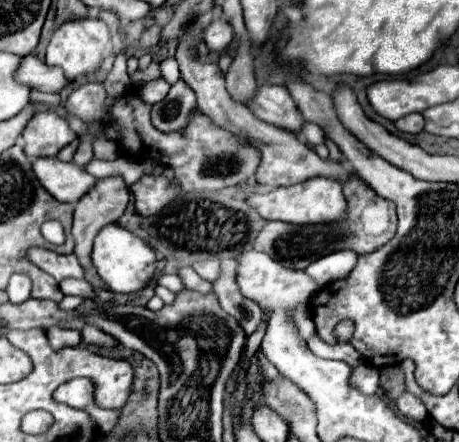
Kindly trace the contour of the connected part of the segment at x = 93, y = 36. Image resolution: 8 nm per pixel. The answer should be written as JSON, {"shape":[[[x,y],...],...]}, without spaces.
{"shape":[[[84,18],[84,20],[66,22],[54,32],[54,36],[48,44],[46,64],[62,68],[64,74],[66,74],[66,80],[74,82],[80,76],[90,76],[90,74],[100,70],[102,60],[104,60],[104,52],[108,48],[108,42],[110,42],[110,32],[108,32],[108,26],[102,20]]]}

